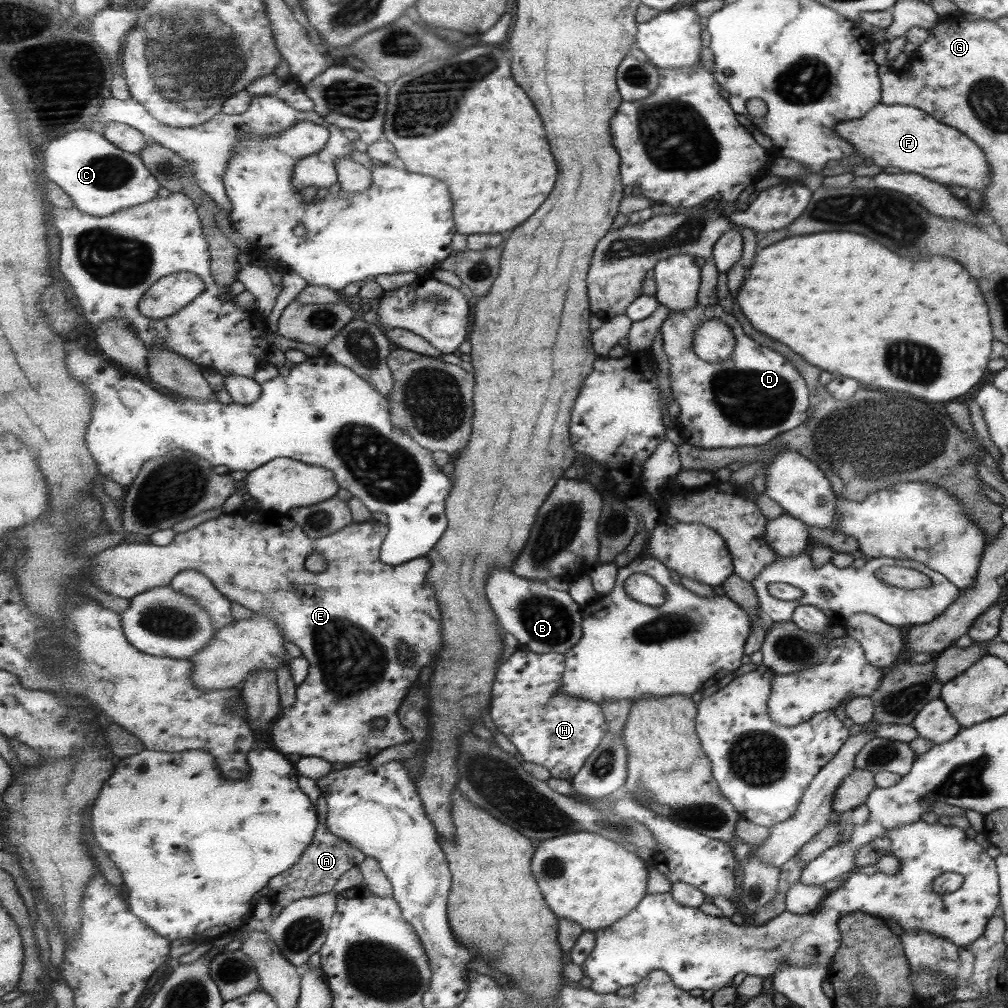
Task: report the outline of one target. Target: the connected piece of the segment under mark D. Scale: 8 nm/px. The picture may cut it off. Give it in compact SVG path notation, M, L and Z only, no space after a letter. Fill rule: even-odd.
M720 302L709 307L700 303L694 309L674 311L664 323L663 337L665 351L671 364L669 380L673 398L681 408L681 416L678 418L680 433L686 442L705 449L764 445L774 437L782 436L788 430L806 422L810 398L804 377L798 374L792 362L786 360L782 354L776 354L776 350L770 350L746 336L736 316L726 312ZM712 318L728 323L735 335L735 353L728 361L704 362L695 350L695 334L698 334L704 322Z

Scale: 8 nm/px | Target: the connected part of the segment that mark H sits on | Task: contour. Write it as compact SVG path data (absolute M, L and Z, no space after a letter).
M521 645L510 660L500 665L492 716L526 761L549 768L555 778L572 782L600 748L610 728L600 703L566 693L564 676L567 668L567 655L537 653L528 645Z

